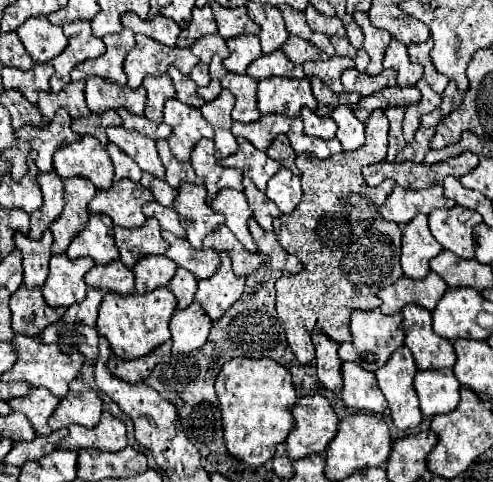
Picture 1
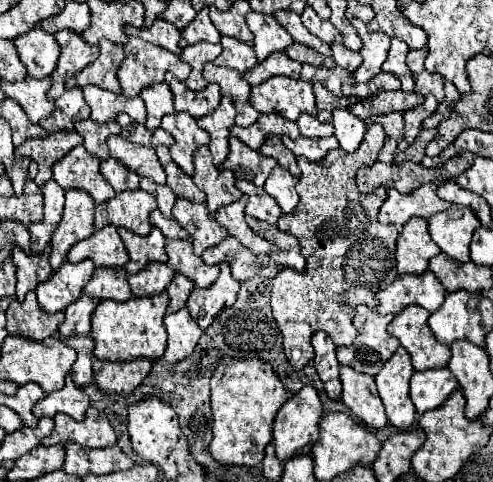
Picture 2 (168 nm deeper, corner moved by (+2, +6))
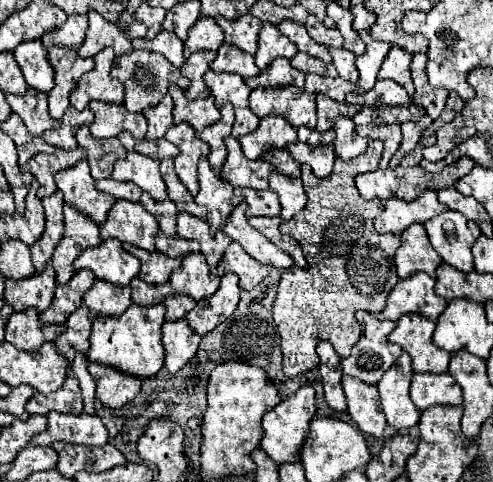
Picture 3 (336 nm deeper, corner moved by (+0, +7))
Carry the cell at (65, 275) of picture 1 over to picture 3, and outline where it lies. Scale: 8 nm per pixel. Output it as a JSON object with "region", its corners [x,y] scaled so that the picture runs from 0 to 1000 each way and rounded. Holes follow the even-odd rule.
{"region":[[[162,560],[146,573],[146,581],[134,593],[118,593],[110,622],[93,647],[81,651],[81,664],[89,672],[130,672],[138,656],[166,635],[170,606],[191,589],[191,573],[178,560]]]}

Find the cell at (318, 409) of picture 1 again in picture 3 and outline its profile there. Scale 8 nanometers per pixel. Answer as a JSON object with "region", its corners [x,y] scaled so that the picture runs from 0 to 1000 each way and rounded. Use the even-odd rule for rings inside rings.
{"region":[[[613,801],[604,813],[572,830],[564,842],[556,842],[540,863],[531,867],[531,913],[527,929],[560,959],[560,963],[580,963],[580,959],[604,959],[604,938],[609,925],[625,900],[625,880],[641,863],[641,830],[637,830],[637,805],[633,801]]]}

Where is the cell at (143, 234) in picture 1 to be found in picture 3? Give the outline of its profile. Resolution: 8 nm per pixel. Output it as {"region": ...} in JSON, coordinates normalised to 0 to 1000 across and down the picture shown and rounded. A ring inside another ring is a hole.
{"region":[[[252,506],[252,519],[264,523],[284,539],[284,568],[280,577],[300,589],[333,589],[345,581],[345,568],[365,556],[365,539],[341,535],[329,523],[296,523],[268,506]]]}

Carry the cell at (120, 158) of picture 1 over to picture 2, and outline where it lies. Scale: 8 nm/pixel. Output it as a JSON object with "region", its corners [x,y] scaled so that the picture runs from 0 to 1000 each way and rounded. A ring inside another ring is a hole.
{"region":[[[219,326],[215,334],[207,334],[203,355],[235,396],[256,396],[256,392],[280,388],[284,367],[276,359],[260,355],[256,342],[247,342],[243,334],[231,334],[231,326]]]}

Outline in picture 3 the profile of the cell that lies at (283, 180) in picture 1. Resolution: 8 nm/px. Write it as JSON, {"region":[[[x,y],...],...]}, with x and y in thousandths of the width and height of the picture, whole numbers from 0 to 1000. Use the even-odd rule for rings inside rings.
{"region":[[[552,357],[548,390],[560,394],[560,402],[568,407],[568,427],[572,427],[568,448],[576,456],[588,456],[621,427],[625,411],[613,386],[613,369],[584,369],[584,365],[572,365],[568,357]]]}

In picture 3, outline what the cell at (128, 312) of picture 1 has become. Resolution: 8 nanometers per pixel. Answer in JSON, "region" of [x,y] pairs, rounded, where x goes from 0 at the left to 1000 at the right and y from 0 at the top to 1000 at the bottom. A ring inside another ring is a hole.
{"region":[[[268,631],[260,647],[252,647],[247,656],[191,660],[178,747],[199,751],[207,759],[235,763],[276,784],[316,780],[333,751],[333,718],[329,718],[329,689],[325,689],[333,672],[333,647],[337,639],[329,631],[316,631],[308,639],[284,639]]]}

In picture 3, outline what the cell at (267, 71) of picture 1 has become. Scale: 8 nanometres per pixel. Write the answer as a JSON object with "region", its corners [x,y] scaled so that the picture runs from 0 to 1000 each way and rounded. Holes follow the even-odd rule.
{"region":[[[564,120],[540,145],[531,145],[519,162],[503,162],[499,174],[519,183],[576,183],[576,178],[604,178],[617,183],[617,154],[588,137],[584,124]]]}

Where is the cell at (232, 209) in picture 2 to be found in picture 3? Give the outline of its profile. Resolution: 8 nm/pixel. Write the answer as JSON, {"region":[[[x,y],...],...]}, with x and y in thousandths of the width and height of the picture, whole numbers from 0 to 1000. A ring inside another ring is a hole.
{"region":[[[495,419],[475,432],[475,440],[467,444],[467,456],[462,456],[462,465],[454,469],[450,481],[462,485],[475,502],[483,502],[495,515],[495,523],[503,523],[527,548],[552,548],[552,552],[576,556],[576,560],[596,552],[596,539],[580,523],[572,523],[535,485],[519,481],[503,465]]]}

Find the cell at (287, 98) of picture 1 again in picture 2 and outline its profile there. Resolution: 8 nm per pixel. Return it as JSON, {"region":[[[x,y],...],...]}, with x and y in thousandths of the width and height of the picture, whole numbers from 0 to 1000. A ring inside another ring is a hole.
{"region":[[[548,160],[511,180],[507,214],[523,234],[564,234],[600,251],[609,234],[641,239],[633,172],[588,160]]]}

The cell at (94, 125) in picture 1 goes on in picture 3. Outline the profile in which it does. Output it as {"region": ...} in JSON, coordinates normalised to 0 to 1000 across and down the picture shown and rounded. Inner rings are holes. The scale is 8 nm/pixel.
{"region":[[[174,261],[158,266],[154,290],[158,290],[162,307],[170,307],[174,320],[178,320],[183,361],[187,361],[191,373],[223,369],[235,332],[247,332],[252,320],[256,320],[256,311],[252,311],[252,303],[243,299],[239,286],[199,290],[183,278],[183,270]]]}

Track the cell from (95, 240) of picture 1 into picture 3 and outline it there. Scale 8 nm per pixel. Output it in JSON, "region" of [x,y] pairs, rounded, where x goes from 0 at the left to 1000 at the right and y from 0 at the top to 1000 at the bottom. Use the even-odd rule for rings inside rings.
{"region":[[[211,498],[199,515],[170,519],[150,539],[150,560],[178,556],[199,581],[215,581],[235,593],[260,593],[280,573],[284,539],[247,515],[243,498]]]}

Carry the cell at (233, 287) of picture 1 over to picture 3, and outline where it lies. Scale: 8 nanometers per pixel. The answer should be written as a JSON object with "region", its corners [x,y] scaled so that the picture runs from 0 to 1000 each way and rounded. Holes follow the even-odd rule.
{"region":[[[462,564],[450,577],[442,606],[418,622],[406,622],[389,647],[381,647],[381,672],[389,689],[402,697],[418,697],[430,689],[446,668],[454,668],[483,635],[487,622],[487,593],[479,568]]]}

